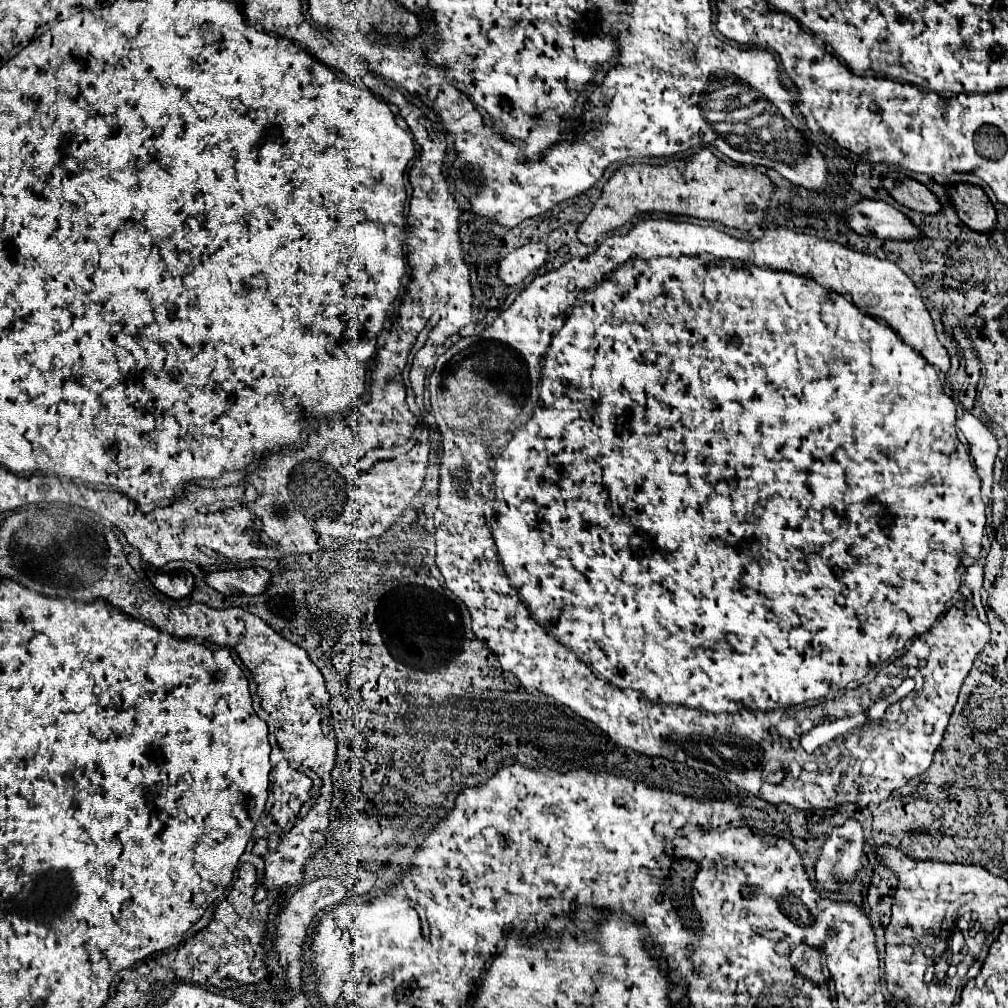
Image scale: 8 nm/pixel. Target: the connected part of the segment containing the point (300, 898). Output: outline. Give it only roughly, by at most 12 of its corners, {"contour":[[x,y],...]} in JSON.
{"contour":[[341,879],[301,885],[277,917],[279,963],[291,987],[313,917],[345,901]]}

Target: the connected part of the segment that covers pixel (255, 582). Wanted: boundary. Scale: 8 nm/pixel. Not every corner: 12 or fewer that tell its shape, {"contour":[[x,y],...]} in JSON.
{"contour":[[261,567],[213,571],[207,585],[223,595],[261,595],[271,573]]}

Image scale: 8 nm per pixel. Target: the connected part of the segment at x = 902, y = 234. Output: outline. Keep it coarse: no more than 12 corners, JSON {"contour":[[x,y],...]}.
{"contour":[[863,199],[845,211],[847,225],[887,241],[921,241],[901,211]]}

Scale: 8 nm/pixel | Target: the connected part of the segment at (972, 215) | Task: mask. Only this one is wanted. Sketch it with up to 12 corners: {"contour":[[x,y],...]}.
{"contour":[[957,183],[949,197],[959,219],[993,233],[997,213],[979,185]]}

